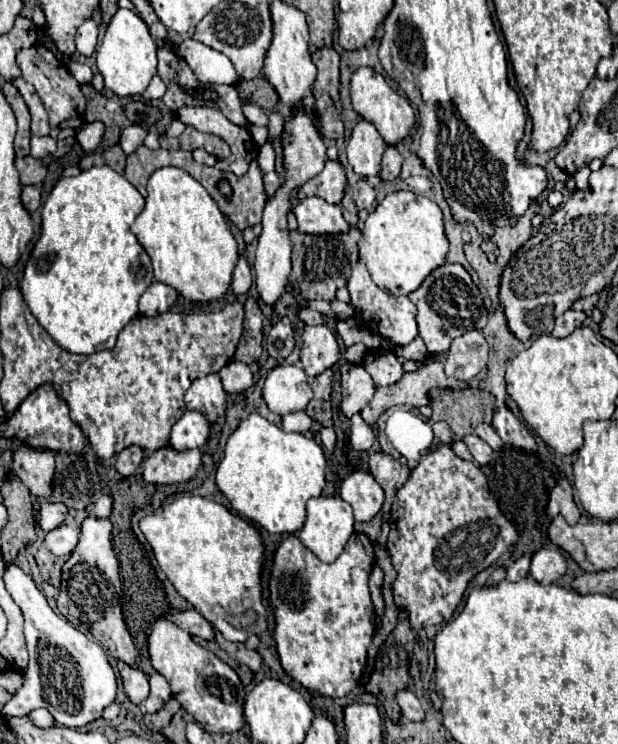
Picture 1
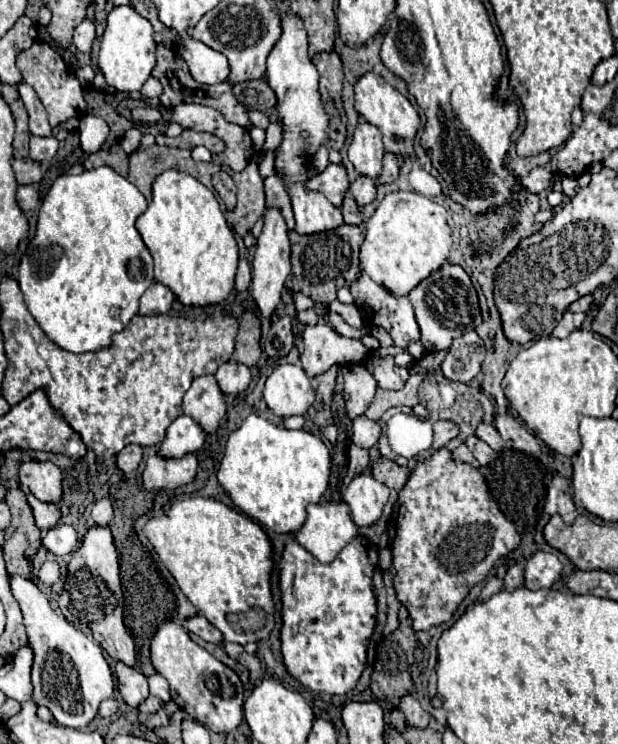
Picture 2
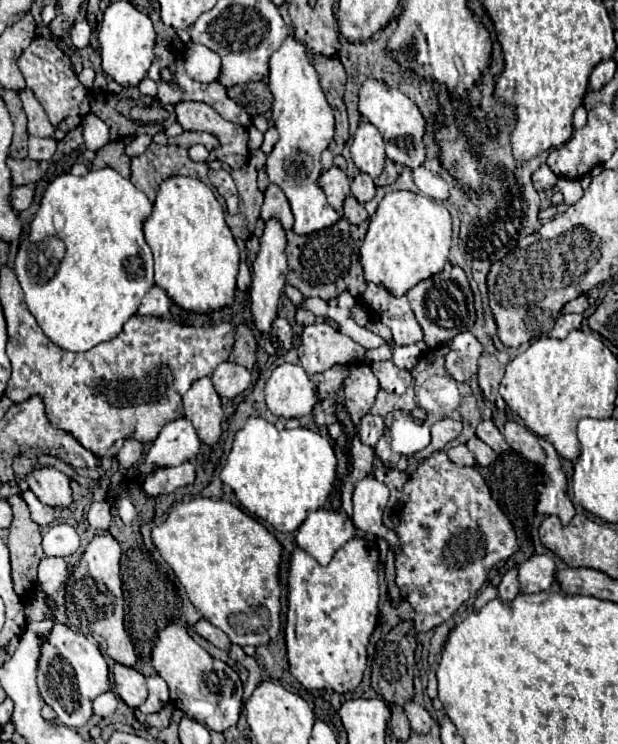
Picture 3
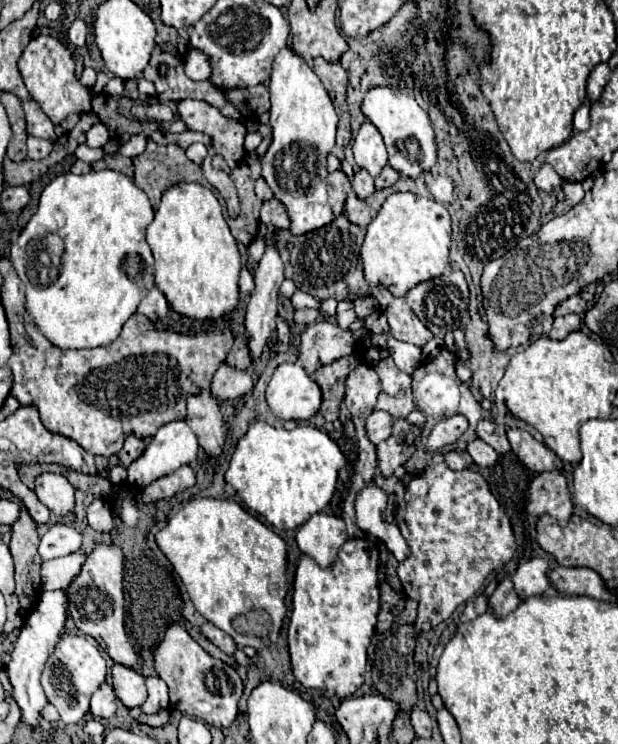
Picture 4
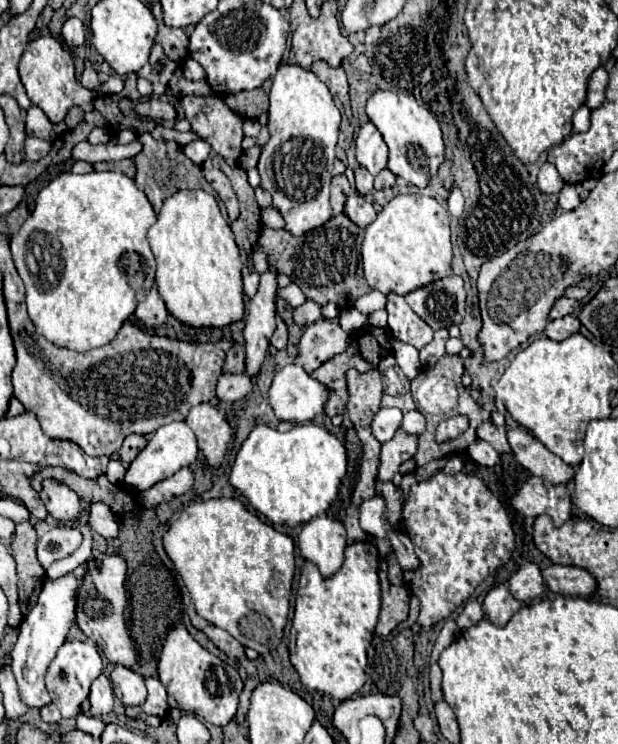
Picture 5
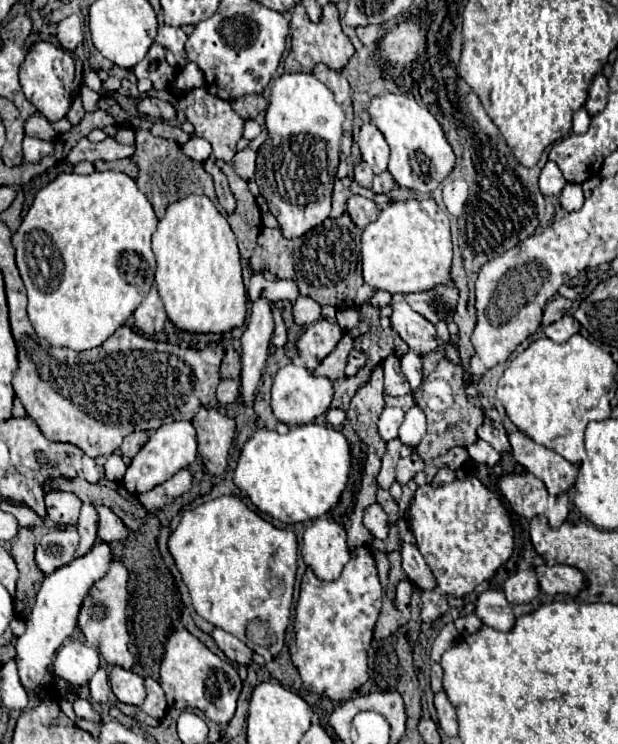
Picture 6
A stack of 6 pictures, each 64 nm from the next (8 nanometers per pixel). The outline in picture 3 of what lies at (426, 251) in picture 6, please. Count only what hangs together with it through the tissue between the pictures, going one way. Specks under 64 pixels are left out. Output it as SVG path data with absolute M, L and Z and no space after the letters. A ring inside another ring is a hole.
M390 192L372 216L368 234L360 248L364 278L372 284L384 286L394 296L404 296L420 280L444 270L450 240L452 220L442 204L414 192Z

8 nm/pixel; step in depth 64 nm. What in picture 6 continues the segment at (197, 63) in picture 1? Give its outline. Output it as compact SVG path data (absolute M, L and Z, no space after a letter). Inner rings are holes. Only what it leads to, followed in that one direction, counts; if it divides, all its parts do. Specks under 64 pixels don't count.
M188 62L178 74L176 80L172 82L174 92L190 92L192 88L200 88L204 86L204 74L200 72L200 68L192 62Z

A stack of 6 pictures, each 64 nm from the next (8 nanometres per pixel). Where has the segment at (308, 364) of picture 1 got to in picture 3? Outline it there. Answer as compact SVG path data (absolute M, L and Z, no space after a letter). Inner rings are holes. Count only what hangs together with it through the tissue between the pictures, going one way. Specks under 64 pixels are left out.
M310 324L302 332L302 368L312 376L324 372L334 364L352 364L364 360L366 350L352 338L334 330L330 324Z

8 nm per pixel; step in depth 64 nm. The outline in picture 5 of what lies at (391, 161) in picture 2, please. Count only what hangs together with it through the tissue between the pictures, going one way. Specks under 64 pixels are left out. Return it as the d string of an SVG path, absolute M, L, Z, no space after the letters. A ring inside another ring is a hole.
M386 168L386 170L382 170L378 176L376 176L376 180L374 180L374 188L376 190L382 190L382 188L392 188L396 184L396 176Z

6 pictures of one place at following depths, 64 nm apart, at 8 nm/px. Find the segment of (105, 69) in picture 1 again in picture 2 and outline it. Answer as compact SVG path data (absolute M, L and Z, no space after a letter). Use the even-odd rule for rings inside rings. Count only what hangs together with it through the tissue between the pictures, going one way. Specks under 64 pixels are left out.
M114 6L114 10L106 18L106 28L100 42L98 66L110 86L118 92L136 92L150 78L152 68L156 64L156 42L152 24L140 16L132 6Z

